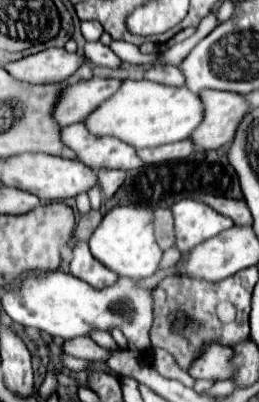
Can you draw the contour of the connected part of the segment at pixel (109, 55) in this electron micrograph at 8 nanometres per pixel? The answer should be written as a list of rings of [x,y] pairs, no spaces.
[[[100,41],[86,43],[84,53],[86,53],[86,59],[92,61],[94,65],[104,65],[104,67],[110,67],[110,69],[120,69],[120,65],[122,65],[120,57],[116,57],[114,51],[110,47],[102,45]]]

